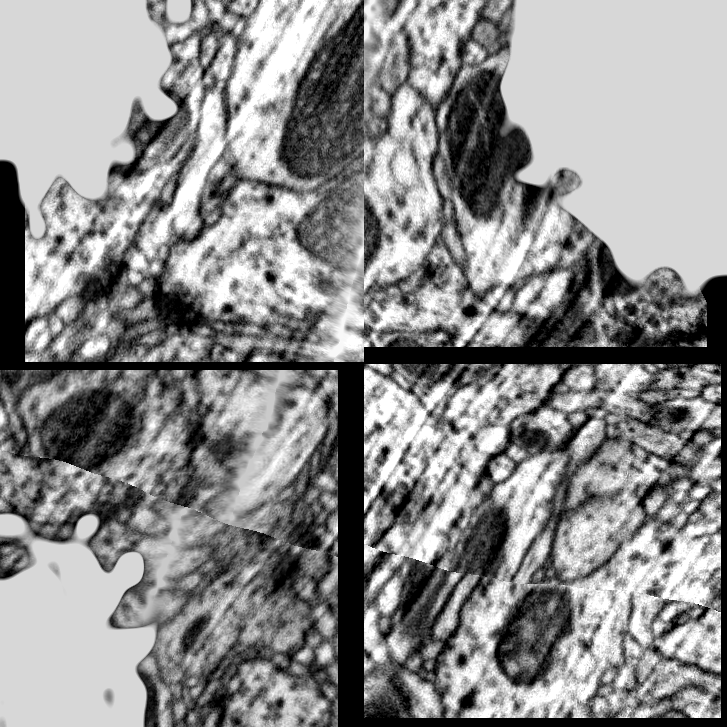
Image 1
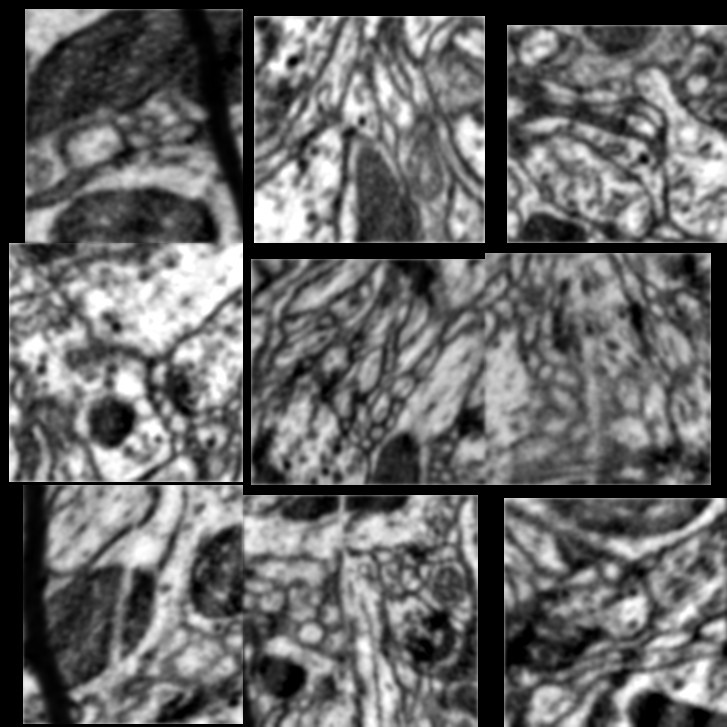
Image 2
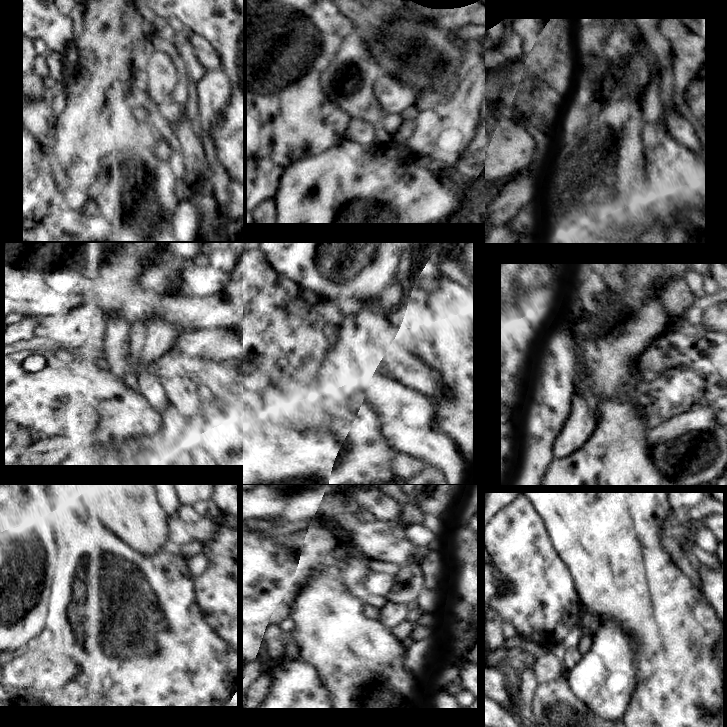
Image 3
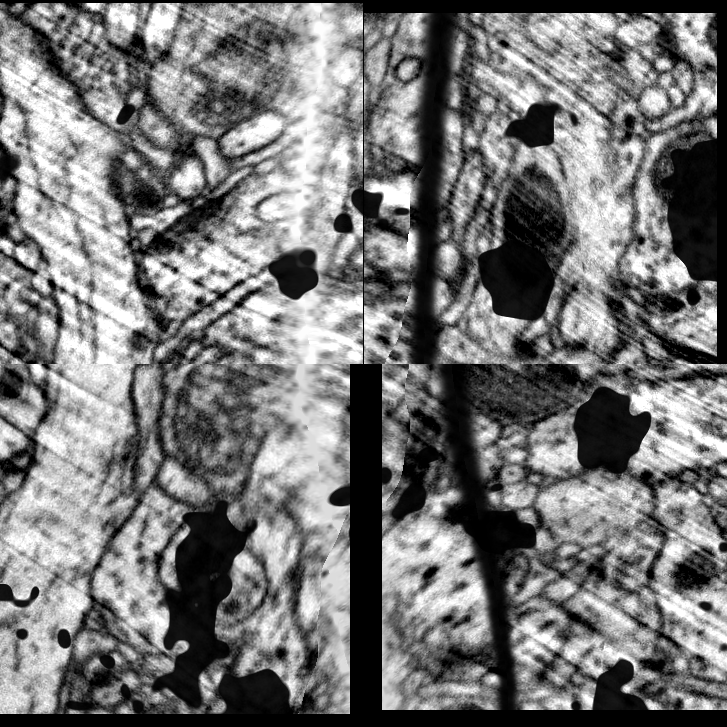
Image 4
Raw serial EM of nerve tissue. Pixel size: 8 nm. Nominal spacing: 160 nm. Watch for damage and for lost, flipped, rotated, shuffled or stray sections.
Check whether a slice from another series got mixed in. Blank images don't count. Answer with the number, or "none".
none

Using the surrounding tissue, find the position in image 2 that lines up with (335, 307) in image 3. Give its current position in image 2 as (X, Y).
(668, 548)

